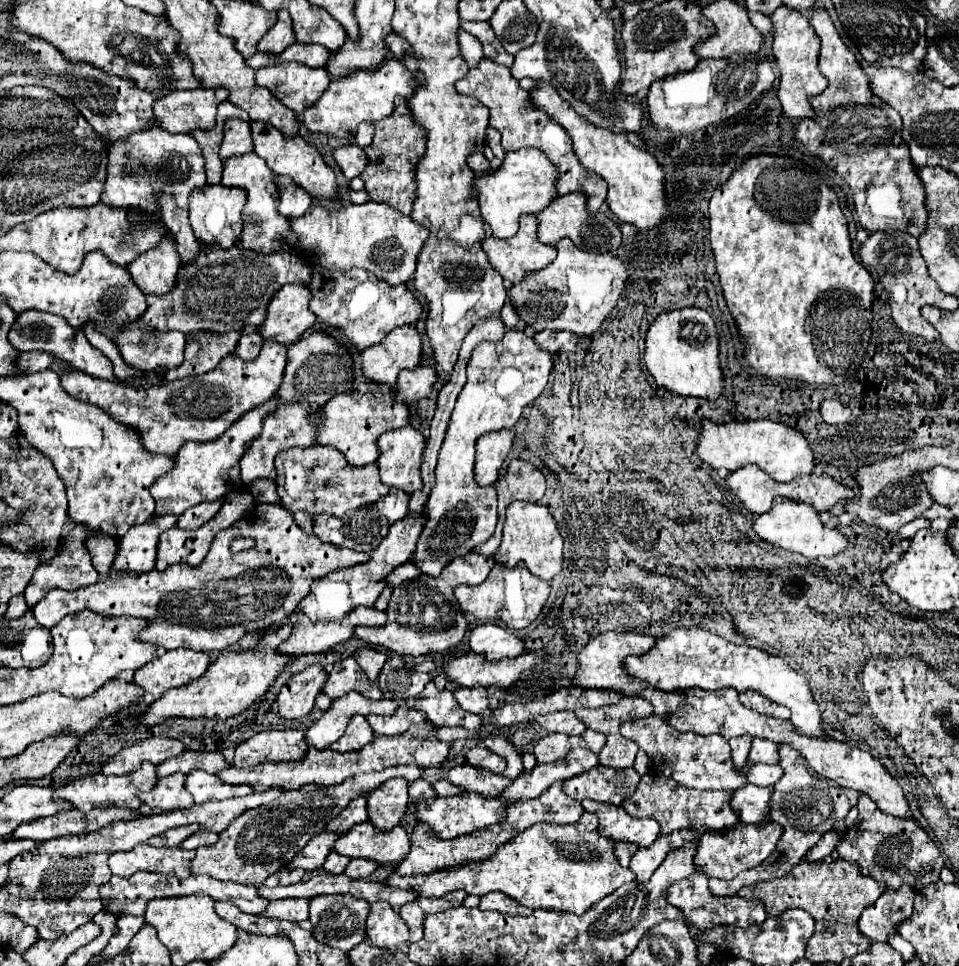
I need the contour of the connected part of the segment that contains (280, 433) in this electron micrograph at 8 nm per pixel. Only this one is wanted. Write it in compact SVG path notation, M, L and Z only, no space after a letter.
M291 403L291 407L277 405L273 413L269 413L263 421L263 429L257 439L253 439L251 447L241 457L241 481L243 485L251 485L257 479L275 479L275 465L273 459L279 451L291 449L291 447L311 447L315 443L315 431L311 431L311 425L307 423L307 415L311 413L311 407L303 407L303 403Z

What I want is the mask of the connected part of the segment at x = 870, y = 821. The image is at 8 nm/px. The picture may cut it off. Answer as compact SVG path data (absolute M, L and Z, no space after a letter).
M867 795L859 797L857 809L859 817L849 829L845 841L837 845L841 859L859 863L863 873L867 871L873 879L885 881L887 889L899 889L903 885L923 889L939 881L939 873L943 869L941 853L935 841L913 819L901 819L883 813Z

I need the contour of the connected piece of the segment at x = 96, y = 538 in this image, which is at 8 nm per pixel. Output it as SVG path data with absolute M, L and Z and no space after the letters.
M95 531L87 537L85 547L91 553L91 561L93 561L93 567L97 569L97 573L101 577L107 577L109 569L113 565L113 559L117 555L117 541L111 535Z

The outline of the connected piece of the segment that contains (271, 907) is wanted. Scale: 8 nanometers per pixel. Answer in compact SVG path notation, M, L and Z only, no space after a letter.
M277 899L267 905L267 915L287 921L305 921L309 917L309 899Z

